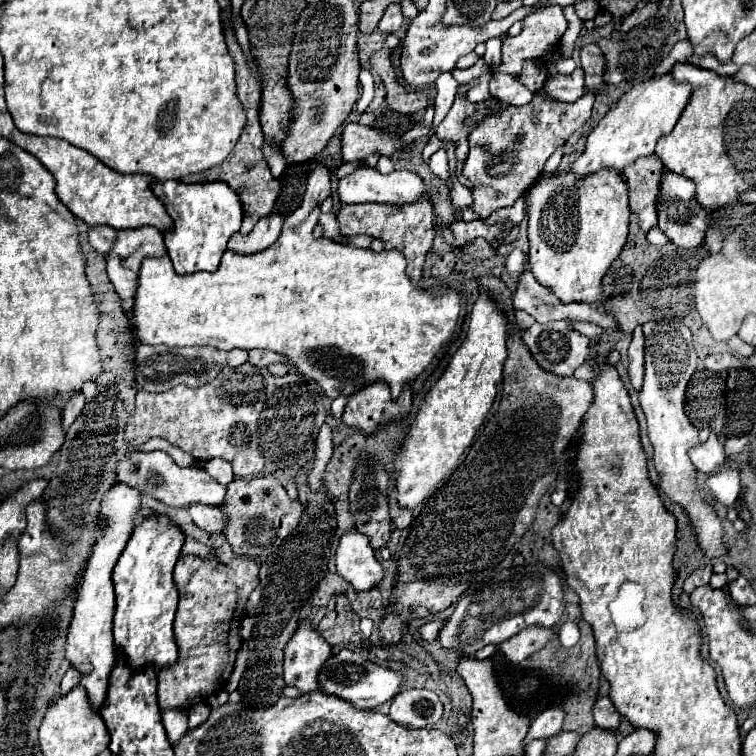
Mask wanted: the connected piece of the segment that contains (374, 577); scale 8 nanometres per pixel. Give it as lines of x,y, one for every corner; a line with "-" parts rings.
351,530
339,538
337,572
353,584
355,590
371,590
383,578
383,568
365,534

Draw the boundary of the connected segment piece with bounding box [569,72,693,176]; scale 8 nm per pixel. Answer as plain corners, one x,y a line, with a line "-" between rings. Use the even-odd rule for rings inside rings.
669,72
661,78
633,84
619,98
615,108
609,110
607,116
593,128
593,132
587,138
585,152
573,162
569,170
573,170
577,176
587,176
601,168
615,168
621,172
639,156
653,154
657,140
667,136
675,128
691,94
693,86
687,82
677,82
675,78
671,78

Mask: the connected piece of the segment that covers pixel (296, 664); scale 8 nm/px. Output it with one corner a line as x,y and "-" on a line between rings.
303,620
285,646
283,678
287,686
299,688
303,694
317,690
319,684
315,684
315,676
329,654
329,642
311,626
309,620

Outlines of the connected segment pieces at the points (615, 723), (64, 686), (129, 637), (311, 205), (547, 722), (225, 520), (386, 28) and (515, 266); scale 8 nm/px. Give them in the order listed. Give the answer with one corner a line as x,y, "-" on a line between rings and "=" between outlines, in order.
609,696
597,698
595,706
593,706
593,718
595,724
603,730
611,730
615,734
619,734
619,726
621,726
621,714
615,710
613,702
=
71,666
71,668
65,672
63,680
61,680
61,692
67,694
71,688
75,688
75,686
79,684
79,680
81,680
81,672
=
151,516
135,526
125,550
121,552
113,584
117,594
117,610
113,622
115,646
127,656
133,670
153,666
161,670
177,660
177,644
173,636
173,618
179,602
179,592
173,580
173,568
181,556
185,542
183,530
167,516
=
317,154
313,158
313,166
311,166
311,172
309,172
309,178
307,178
307,190
305,190
305,198
303,198
303,204
285,218
285,224
283,224
283,232
279,236
279,240
269,246
267,250
263,252
257,252
255,256
235,256
235,252
225,252
223,254
223,260
221,260
221,266
217,272
197,272
197,274
187,274
187,276
179,276
175,270
173,270
173,264
169,260
169,256
161,256
161,258
147,258
143,260
143,266
141,266
141,272
139,272
139,288
137,288
137,298
135,298
135,312
133,312
133,320
135,320
135,336
139,338
139,342
143,344
167,344
167,346
215,346
219,350
233,350
233,348
245,348
245,350
251,350
251,348
269,348
273,352
279,352
279,354
285,354
289,358
289,362
295,364
295,368
315,380
329,398
337,398
337,396
351,396
353,392
357,392
359,388
375,382
375,380
385,380
391,388
391,396
399,396
401,388
411,382
415,376
419,376
429,364
431,360
435,358
435,354
439,352
439,348
449,342
455,326
457,326
457,316
459,316
459,310
461,310
461,304
459,304
459,294
455,290
445,290
437,296
433,296
431,292
427,290
419,290
411,284
411,280
407,278
405,274
405,258
401,252
379,252
375,254
373,250
363,250
363,248
355,248
355,246
343,246
343,244
337,244
329,238
317,238
313,237
313,229
318,223
319,216
321,214
321,204
331,196
331,168
327,164
323,164
321,160
321,154
=
547,708
547,710
543,710
543,712
531,722
529,734
525,736
523,744
529,744
529,742
535,740
535,738
547,740
547,738
555,736
555,734
561,730
563,716
565,716
565,714
563,714
563,710
559,710
559,708
=
191,504
189,514
193,522
207,532
221,532
229,524
229,514
221,506
209,504
=
391,4
391,8
387,8
383,20
379,22
379,32
383,36
389,36
389,34
395,34
401,30
401,24
403,24
403,14
401,14
401,6
399,4
=
515,248
509,256
507,256
507,260
505,260
505,266
507,266
507,272
509,272
509,276
513,278
513,280
517,280
521,274
523,274
523,266
527,266
527,260
525,260
525,254
519,250
519,248

